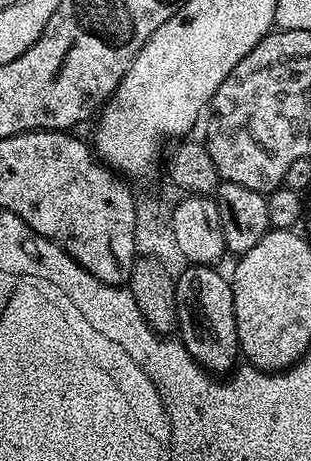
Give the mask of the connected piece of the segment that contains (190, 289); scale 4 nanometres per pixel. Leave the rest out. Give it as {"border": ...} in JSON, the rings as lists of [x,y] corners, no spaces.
{"border":[[[190,265],[185,269],[187,271],[177,272],[174,284],[178,310],[176,331],[180,336],[180,342],[185,345],[187,353],[194,358],[194,362],[203,371],[218,373],[214,371],[227,370],[226,372],[229,372],[240,359],[234,312],[234,289],[231,280],[227,276],[225,279],[213,266]]]}

